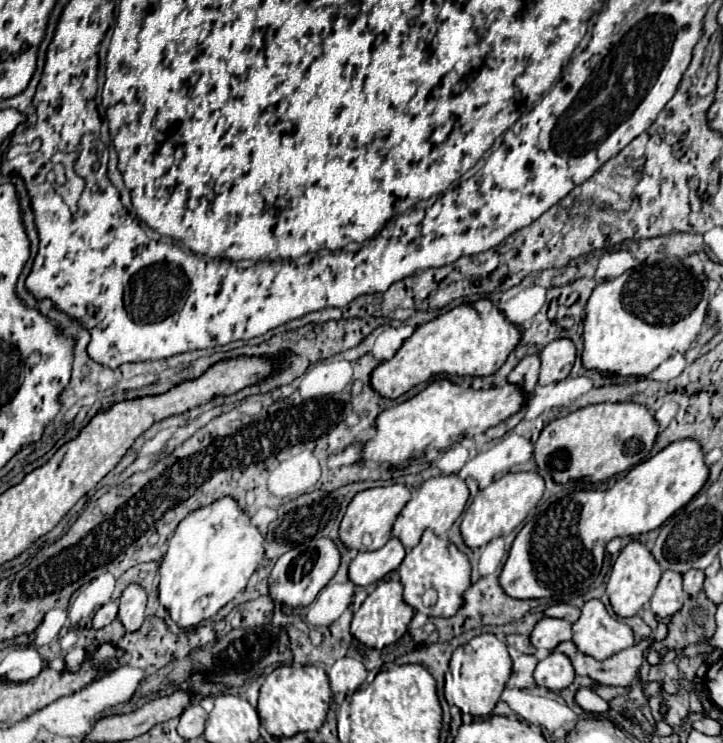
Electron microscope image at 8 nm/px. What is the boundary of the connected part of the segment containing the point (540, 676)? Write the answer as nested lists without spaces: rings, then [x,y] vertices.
[[[551,652],[547,658],[543,658],[535,672],[533,672],[535,684],[541,688],[549,688],[549,690],[565,690],[567,686],[573,684],[575,678],[575,670],[571,660],[561,654],[561,652]]]

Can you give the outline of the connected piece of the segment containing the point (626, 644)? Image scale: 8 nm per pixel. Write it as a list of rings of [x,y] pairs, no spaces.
[[[589,600],[581,608],[581,618],[573,624],[573,644],[585,656],[595,660],[607,660],[613,654],[631,648],[635,644],[633,630],[609,616],[599,600]]]

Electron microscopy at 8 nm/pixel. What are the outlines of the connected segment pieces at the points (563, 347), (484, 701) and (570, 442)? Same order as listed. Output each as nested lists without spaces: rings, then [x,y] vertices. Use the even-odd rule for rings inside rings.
[[[561,338],[555,340],[551,344],[547,344],[541,352],[539,352],[539,360],[541,360],[541,374],[539,374],[539,384],[553,384],[553,382],[561,382],[569,376],[573,362],[575,362],[575,346],[571,340]]]
[[[479,634],[453,652],[449,670],[445,674],[444,696],[449,705],[461,708],[464,714],[487,716],[499,702],[499,696],[509,676],[511,676],[511,658],[505,642],[501,642],[495,634]]]
[[[593,404],[549,422],[535,442],[535,462],[559,484],[579,480],[583,476],[589,476],[595,482],[605,482],[611,476],[627,472],[639,462],[647,460],[657,434],[659,424],[655,422],[653,414],[641,404]]]

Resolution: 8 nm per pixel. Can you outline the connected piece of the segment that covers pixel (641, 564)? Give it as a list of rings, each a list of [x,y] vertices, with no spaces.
[[[637,540],[629,542],[623,552],[619,554],[619,558],[613,564],[609,582],[607,582],[607,594],[609,594],[609,602],[613,606],[613,612],[619,618],[627,618],[627,616],[635,616],[653,596],[659,580],[661,580],[661,566],[657,564],[657,560],[653,558],[653,554],[649,552],[649,548]]]

